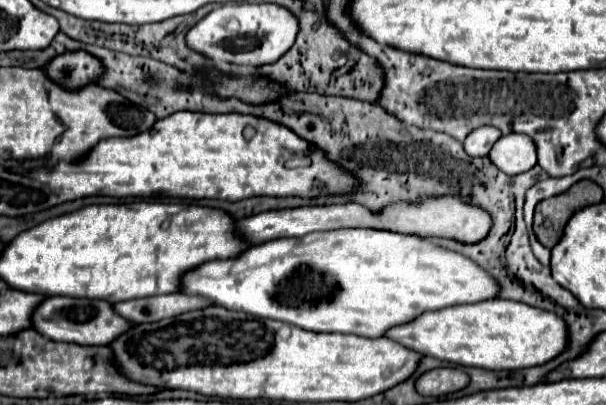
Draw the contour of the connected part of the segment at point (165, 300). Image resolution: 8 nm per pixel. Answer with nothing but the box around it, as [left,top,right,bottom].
[114,293,210,323]

